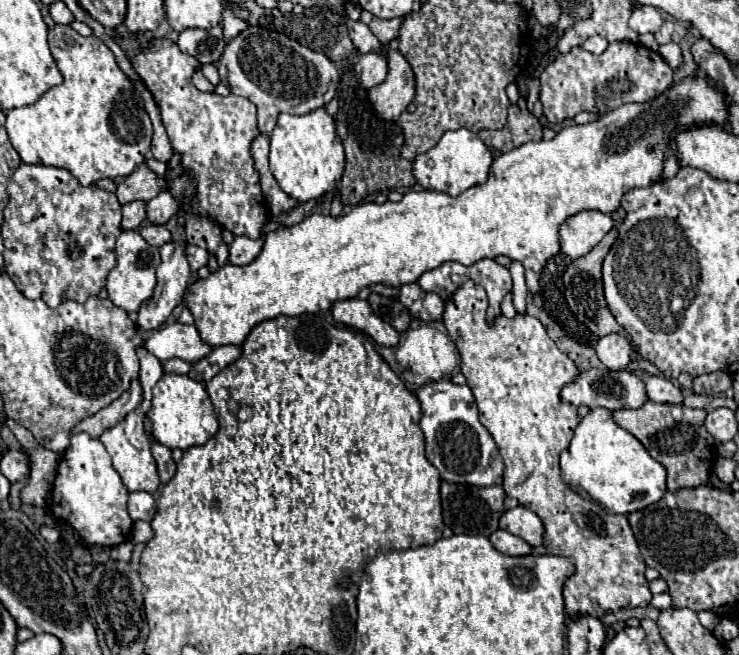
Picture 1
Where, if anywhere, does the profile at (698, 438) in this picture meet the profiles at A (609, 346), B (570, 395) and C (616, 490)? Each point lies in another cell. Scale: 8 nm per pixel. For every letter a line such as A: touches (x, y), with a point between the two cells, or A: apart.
A: apart
B: touches (631, 408)
C: touches (643, 447)

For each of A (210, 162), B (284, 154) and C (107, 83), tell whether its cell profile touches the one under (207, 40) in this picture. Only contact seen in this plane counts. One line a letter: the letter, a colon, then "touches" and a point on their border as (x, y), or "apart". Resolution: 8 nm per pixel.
A: touches (188, 54)
B: apart
C: apart

